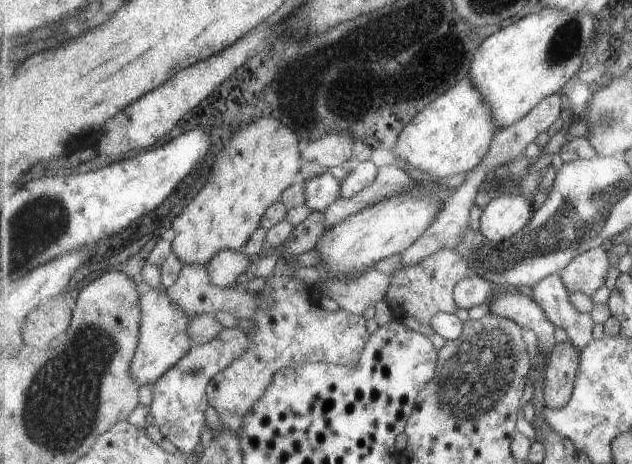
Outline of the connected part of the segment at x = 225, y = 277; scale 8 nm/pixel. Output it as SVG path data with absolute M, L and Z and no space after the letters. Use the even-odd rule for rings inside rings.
M222 249L206 264L209 268L209 277L219 287L234 286L238 276L247 271L253 262L244 254L242 249Z

